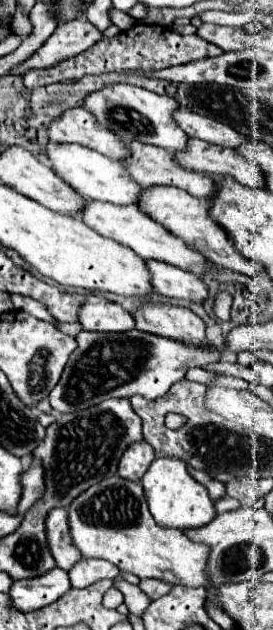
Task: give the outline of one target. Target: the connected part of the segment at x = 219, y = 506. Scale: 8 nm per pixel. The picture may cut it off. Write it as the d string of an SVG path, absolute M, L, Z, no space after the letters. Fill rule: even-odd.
M224 496L224 498L216 500L216 502L214 502L214 506L216 506L216 512L220 514L220 512L230 512L230 510L236 510L236 508L240 508L240 502L238 502L238 500L234 500L234 498L228 498L228 496Z

